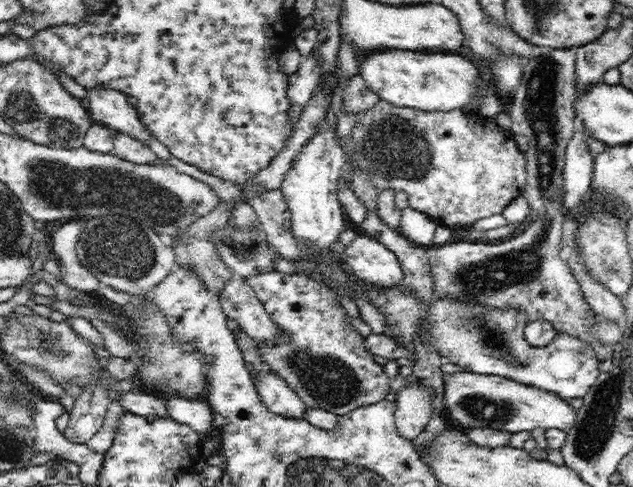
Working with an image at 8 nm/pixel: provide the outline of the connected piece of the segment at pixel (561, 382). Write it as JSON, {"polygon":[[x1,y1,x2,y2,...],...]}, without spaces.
{"polygon":[[435,302,430,308,428,320,432,321,432,332,435,335,433,345,445,360,455,356,454,362,468,368,469,371,481,375,499,375,505,378,516,380,523,384,532,384,543,390,557,393,564,399,581,398,595,384,600,375,600,358,587,344,581,343,567,335,559,335,548,346,531,347,525,340,523,329,526,326,525,316,513,314,513,311,482,310,479,306,460,306,457,303]]}

